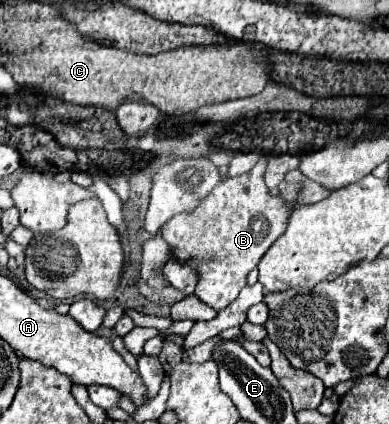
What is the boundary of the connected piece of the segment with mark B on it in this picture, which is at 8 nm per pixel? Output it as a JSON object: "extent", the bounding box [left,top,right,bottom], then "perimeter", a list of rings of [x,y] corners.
{"extent":[161,157,291,311],"perimeter":[[[261,157],[251,171],[223,179],[197,209],[175,215],[161,229],[161,237],[171,247],[171,255],[181,265],[195,269],[197,287],[193,293],[215,311],[225,309],[237,299],[239,291],[247,285],[249,271],[257,267],[273,241],[285,231],[291,217],[291,205],[283,197],[269,193],[263,181],[265,169],[267,157]]]}

